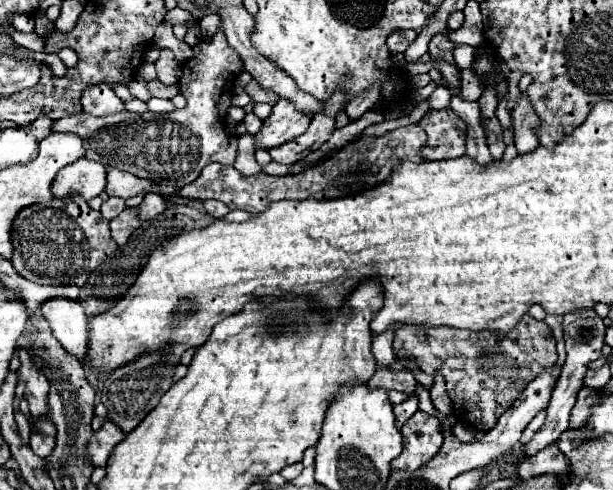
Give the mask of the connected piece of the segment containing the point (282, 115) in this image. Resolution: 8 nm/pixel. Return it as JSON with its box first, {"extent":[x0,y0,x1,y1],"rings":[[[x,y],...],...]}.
{"extent":[257,99,313,149],"rings":[[[279,99],[273,105],[273,113],[263,121],[261,131],[257,133],[257,147],[271,149],[295,139],[309,127],[311,117],[313,115],[301,115],[301,111],[297,111],[289,99]]]}

